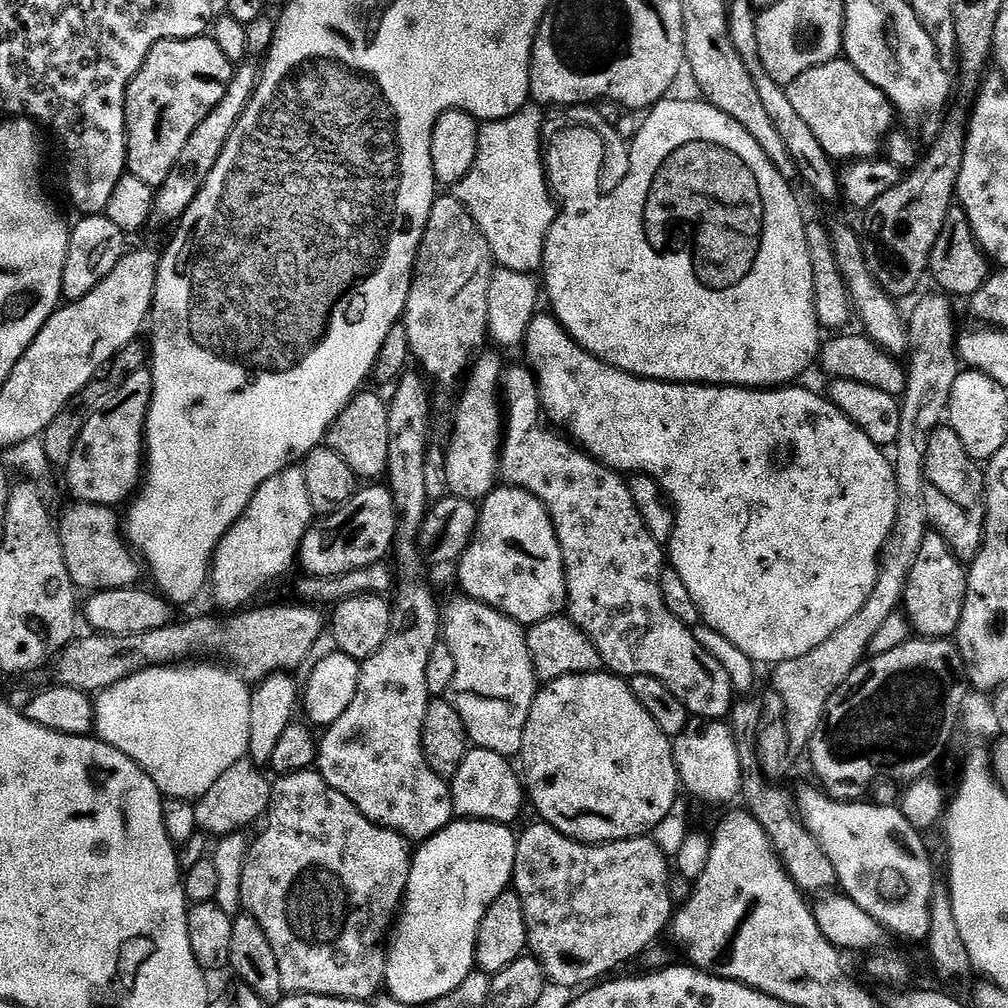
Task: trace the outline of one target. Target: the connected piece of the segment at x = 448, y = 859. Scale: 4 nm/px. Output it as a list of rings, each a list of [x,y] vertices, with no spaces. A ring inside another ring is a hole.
[[[454,820],[453,824],[448,824],[445,828],[437,827],[437,832],[429,840],[422,841],[420,849],[417,852],[415,849],[410,856],[408,881],[395,917],[396,929],[388,940],[388,957],[382,966],[382,976],[392,976],[392,980],[396,980],[393,999],[405,1006],[428,1004],[444,995],[447,997],[473,972],[478,964],[477,929],[486,904],[484,899],[497,891],[496,884],[512,879],[517,833],[512,833],[513,829],[509,825],[493,820]],[[400,968],[408,972],[408,980],[400,980]]]

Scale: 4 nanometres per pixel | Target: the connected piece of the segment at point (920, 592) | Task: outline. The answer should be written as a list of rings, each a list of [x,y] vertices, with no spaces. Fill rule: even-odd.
[[[928,530],[908,574],[902,597],[907,621],[924,638],[948,638],[960,627],[967,582],[961,561],[945,543],[939,531]]]

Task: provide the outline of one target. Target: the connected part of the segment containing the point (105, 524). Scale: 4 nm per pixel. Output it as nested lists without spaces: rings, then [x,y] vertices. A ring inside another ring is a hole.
[[[73,503],[73,508],[68,508],[64,512],[64,517],[59,517],[58,531],[60,533],[60,545],[62,546],[62,554],[66,562],[66,570],[70,574],[73,585],[77,589],[88,588],[86,590],[99,590],[109,588],[123,588],[131,585],[132,568],[128,565],[128,556],[124,553],[126,549],[122,536],[116,533],[116,520],[112,517],[110,509],[106,508],[103,503]]]

